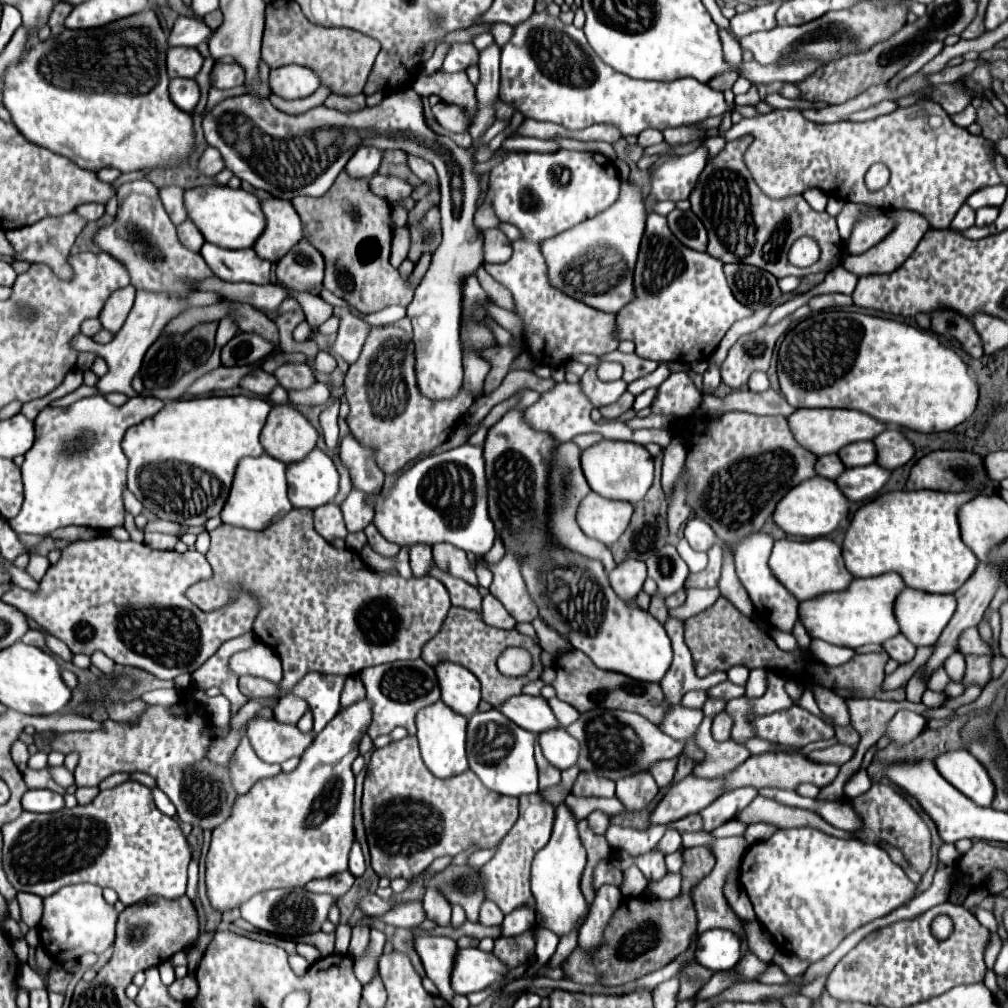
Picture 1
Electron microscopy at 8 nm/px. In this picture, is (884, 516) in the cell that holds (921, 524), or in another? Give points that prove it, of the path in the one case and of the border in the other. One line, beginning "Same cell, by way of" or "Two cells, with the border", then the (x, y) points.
Same cell, by way of (908, 521), (886, 528)

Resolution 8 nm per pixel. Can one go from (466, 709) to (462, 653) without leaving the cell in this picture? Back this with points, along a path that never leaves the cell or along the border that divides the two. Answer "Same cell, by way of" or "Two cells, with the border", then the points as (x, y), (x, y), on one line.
Two cells, with the border (433, 667), (435, 664), (444, 661), (464, 666), (479, 680), (482, 699)

